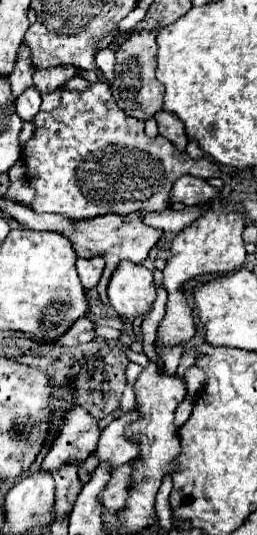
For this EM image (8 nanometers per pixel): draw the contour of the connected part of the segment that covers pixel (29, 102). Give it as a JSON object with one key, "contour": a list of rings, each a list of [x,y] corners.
{"contour":[[[30,88],[18,98],[16,114],[20,114],[20,118],[24,122],[32,122],[34,116],[38,114],[38,110],[40,110],[40,92],[36,88]]]}

